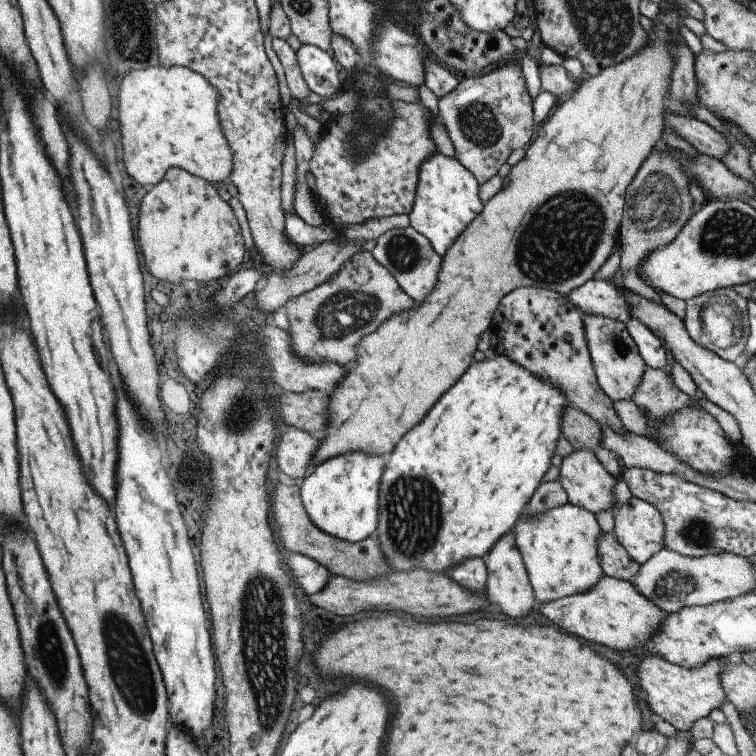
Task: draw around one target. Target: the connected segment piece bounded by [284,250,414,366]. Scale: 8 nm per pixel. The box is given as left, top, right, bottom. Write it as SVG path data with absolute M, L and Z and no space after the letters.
M361 250L342 264L329 281L305 292L302 297L290 298L285 312L290 321L290 350L310 362L336 362L346 366L354 360L358 342L374 332L388 316L414 308L414 300L400 288L396 279L372 256Z

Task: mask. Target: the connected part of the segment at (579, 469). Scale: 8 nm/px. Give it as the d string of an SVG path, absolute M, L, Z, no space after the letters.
M575 450L562 460L559 466L560 475L559 483L566 491L570 504L584 508L588 512L597 514L604 510L616 509L616 496L614 488L619 481L619 477L612 476L606 468L596 459L594 451L591 450Z

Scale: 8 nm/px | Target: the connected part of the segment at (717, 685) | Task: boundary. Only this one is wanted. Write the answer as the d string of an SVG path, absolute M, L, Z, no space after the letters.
M652 655L638 664L636 676L640 690L648 694L648 706L657 715L657 719L670 722L676 730L687 733L694 722L708 718L713 710L720 709L728 700L720 682L722 668L724 662L721 659L712 658L700 668L684 668Z

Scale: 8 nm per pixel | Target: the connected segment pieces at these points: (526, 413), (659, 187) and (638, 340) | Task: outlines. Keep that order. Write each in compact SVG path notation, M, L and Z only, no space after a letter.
M502 354L494 355L494 358L485 358L484 362L474 362L466 374L434 404L434 408L426 414L422 424L418 428L412 428L394 448L390 460L386 462L382 480L380 480L380 504L378 504L378 528L375 532L380 540L380 548L388 560L388 564L396 571L408 572L414 569L432 570L432 572L447 572L468 558L485 558L492 550L494 544L512 530L517 520L524 514L529 500L546 472L552 465L551 459L556 455L558 439L562 435L562 412L570 405L566 396L546 382L542 382L532 372L524 370L512 358L506 358Z
M662 139L657 142L628 185L625 198L617 242L621 256L618 275L622 279L622 284L630 288L634 294L654 302L662 302L658 293L639 278L637 267L639 262L647 257L648 252L666 246L678 236L692 216L694 206L689 191L689 179L682 170L682 162L666 154L666 145Z
M630 318L626 323L626 330L638 347L640 356L652 370L662 370L667 366L668 358L660 339L636 318Z

